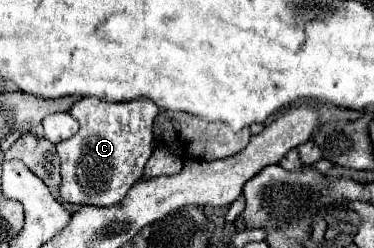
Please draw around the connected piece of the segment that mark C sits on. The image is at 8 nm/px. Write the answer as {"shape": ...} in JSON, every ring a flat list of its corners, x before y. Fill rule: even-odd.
{"shape":[[84,97,70,107,70,115,78,119,80,129,74,137,56,145,62,167,62,201,98,207,120,203,130,187,142,177,144,165,152,155,152,121,158,115,158,107,148,99,98,103,94,97]]}

